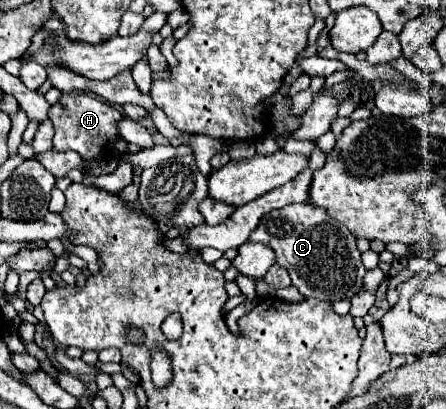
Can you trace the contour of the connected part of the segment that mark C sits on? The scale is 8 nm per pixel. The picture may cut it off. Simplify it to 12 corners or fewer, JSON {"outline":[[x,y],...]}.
{"outline":[[314,204],[262,216],[304,298],[350,300],[366,268],[356,236]]}

